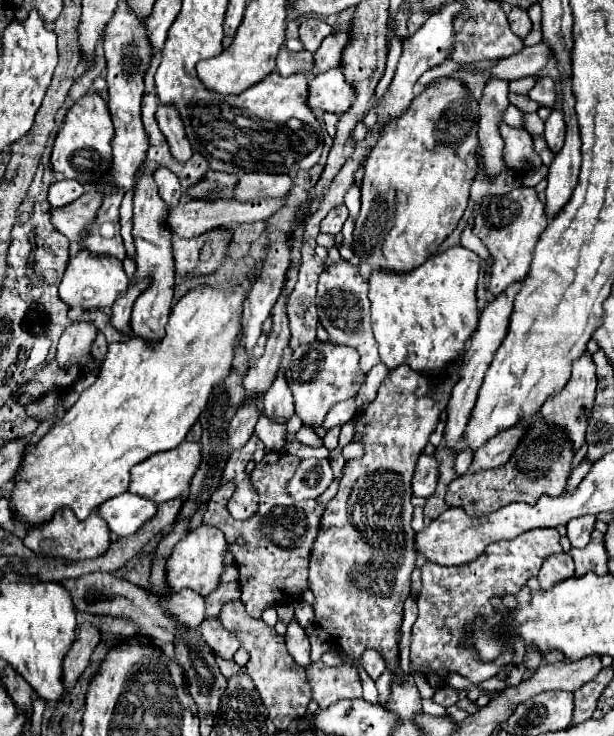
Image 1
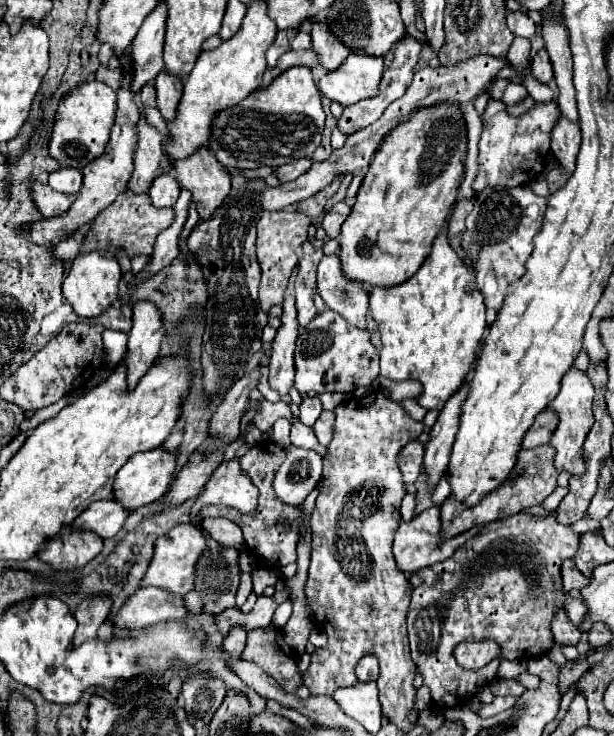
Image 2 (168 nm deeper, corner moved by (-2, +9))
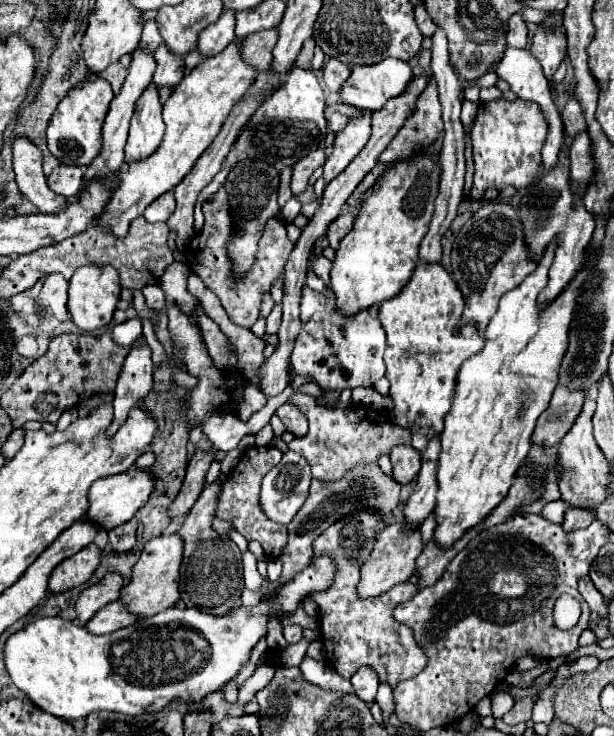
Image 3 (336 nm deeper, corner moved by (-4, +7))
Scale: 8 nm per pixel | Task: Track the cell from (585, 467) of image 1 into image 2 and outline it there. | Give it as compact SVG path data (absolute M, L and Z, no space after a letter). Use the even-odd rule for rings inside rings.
M555 488L555 490L553 490L553 492L543 500L543 504L541 504L541 506L543 506L545 510L549 510L549 512L551 512L551 510L555 510L555 508L561 504L561 500L563 500L565 492L567 492L567 488Z

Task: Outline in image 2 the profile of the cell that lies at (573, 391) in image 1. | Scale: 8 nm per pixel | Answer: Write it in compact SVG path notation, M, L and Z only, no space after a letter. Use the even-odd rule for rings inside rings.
M569 370L563 376L561 382L561 390L555 396L555 400L549 404L557 416L559 416L559 424L551 436L551 446L555 448L555 468L557 472L569 472L571 476L583 476L585 474L585 460L583 460L583 442L593 426L593 412L591 412L591 404L593 404L593 386L587 378L587 374L579 372L579 370Z

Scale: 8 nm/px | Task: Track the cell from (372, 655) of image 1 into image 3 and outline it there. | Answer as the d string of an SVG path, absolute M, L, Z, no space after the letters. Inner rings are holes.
M369 666L359 668L359 670L351 676L351 684L353 684L353 688L355 688L355 694L357 694L363 702L371 704L371 702L375 700L377 686L379 686L379 678L377 678L375 670L371 670Z

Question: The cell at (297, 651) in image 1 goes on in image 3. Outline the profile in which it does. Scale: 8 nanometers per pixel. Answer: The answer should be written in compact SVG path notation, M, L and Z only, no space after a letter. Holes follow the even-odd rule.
M291 624L291 626L285 626L283 628L283 636L289 644L297 644L301 638L303 638L303 628L299 624Z

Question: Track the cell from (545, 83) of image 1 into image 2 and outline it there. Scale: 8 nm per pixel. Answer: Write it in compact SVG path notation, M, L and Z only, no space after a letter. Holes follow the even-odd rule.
M541 48L541 50L533 56L531 72L533 72L533 76L535 76L539 82L545 82L545 84L553 78L553 66L551 66L551 60L549 60L549 54L547 54L545 48Z

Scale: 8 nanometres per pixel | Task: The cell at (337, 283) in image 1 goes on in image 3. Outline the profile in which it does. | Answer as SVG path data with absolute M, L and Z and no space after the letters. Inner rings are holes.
M319 256L319 258L315 258L313 260L313 272L325 282L325 286L329 286L329 282L331 282L331 278L329 278L329 272L331 272L331 260L327 260L325 256Z

